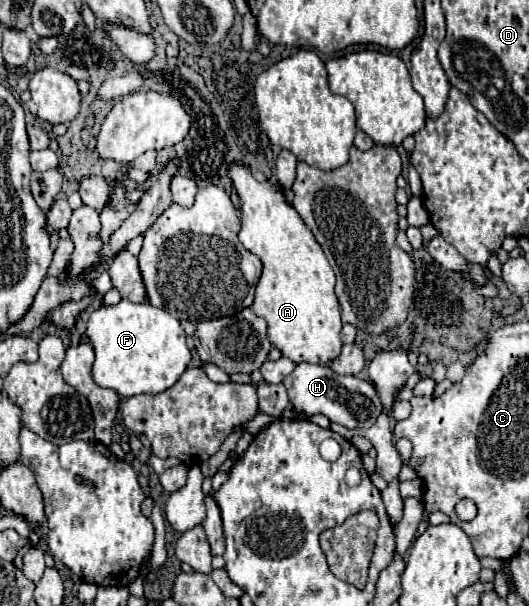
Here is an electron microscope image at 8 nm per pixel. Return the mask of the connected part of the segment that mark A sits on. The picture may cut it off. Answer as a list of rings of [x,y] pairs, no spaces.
[[[231,162],[227,166],[227,176],[231,178],[235,192],[241,200],[241,230],[239,240],[241,244],[253,252],[263,262],[263,274],[257,282],[255,290],[255,302],[251,310],[265,318],[267,322],[267,338],[275,348],[281,350],[283,356],[299,362],[309,364],[327,364],[329,360],[335,360],[341,352],[341,308],[335,296],[335,274],[329,266],[329,260],[325,258],[319,242],[313,238],[313,232],[305,226],[303,218],[297,214],[293,204],[287,202],[285,192],[275,188],[271,180],[259,182],[251,170],[241,162]]]

